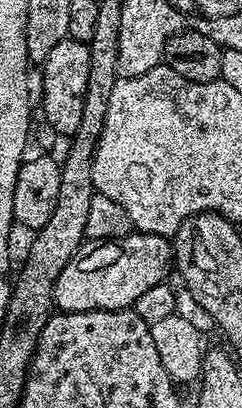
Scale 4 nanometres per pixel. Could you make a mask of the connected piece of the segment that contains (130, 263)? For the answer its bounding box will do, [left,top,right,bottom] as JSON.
[52,231,174,311]

